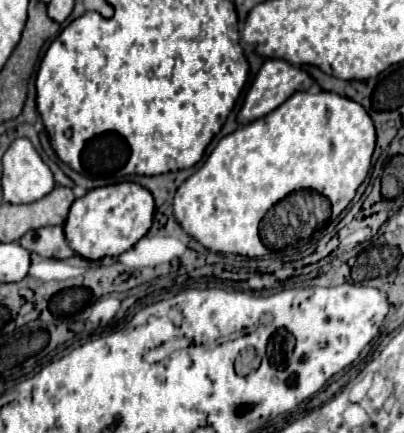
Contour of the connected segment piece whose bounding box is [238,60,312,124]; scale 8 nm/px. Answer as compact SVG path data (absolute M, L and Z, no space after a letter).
M266 60L250 84L238 112L238 124L248 124L270 114L298 90L310 90L312 78L286 60Z

